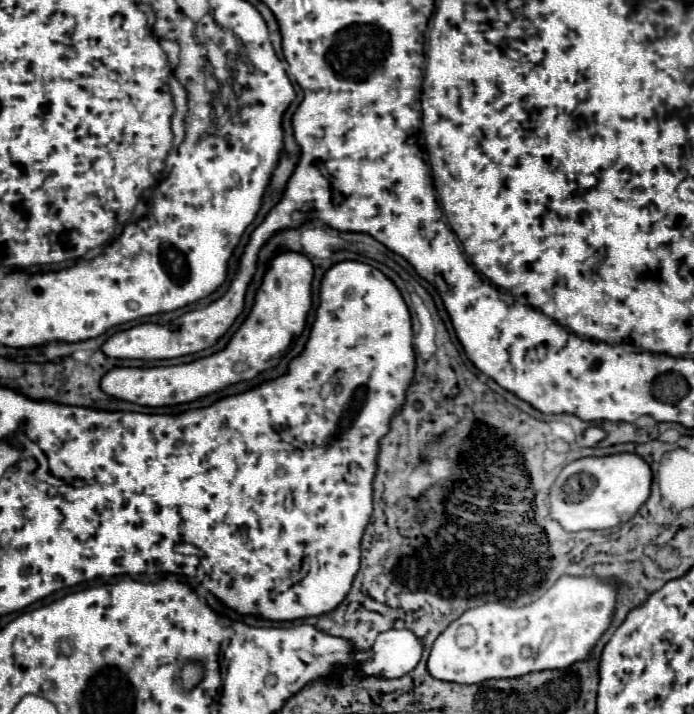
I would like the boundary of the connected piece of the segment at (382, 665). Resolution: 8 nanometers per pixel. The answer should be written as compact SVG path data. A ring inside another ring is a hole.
M389 629L381 633L373 649L357 655L365 675L401 677L413 671L423 655L423 641L409 629Z

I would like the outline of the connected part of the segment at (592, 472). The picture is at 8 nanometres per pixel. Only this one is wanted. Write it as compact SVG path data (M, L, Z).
M633 453L585 457L563 467L549 493L549 517L565 531L601 531L629 521L649 499L651 469Z

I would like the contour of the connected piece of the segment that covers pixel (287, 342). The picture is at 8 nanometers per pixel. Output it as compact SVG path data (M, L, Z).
M291 251L279 253L273 259L271 269L265 273L263 285L257 291L257 299L249 317L231 337L229 345L223 351L179 367L165 367L165 369L119 367L109 371L109 375L101 379L101 389L111 397L141 407L163 407L163 405L173 407L179 403L193 403L197 399L223 391L229 385L255 379L259 373L277 367L281 357L291 351L293 341L301 337L307 325L307 313L313 305L311 283L313 283L313 265L305 255Z

